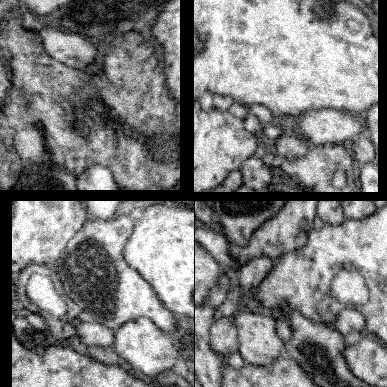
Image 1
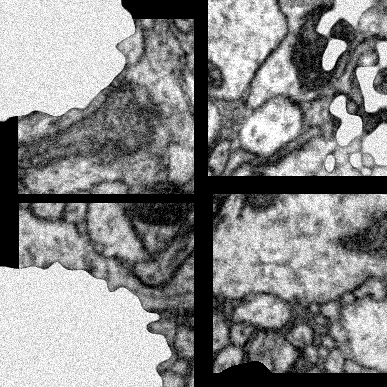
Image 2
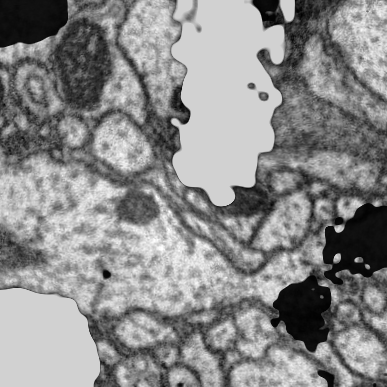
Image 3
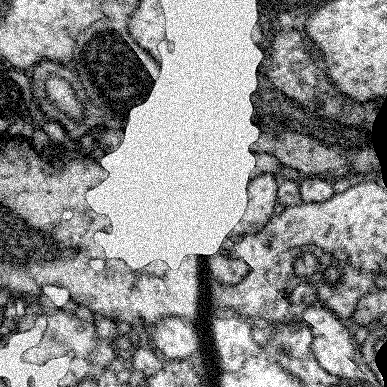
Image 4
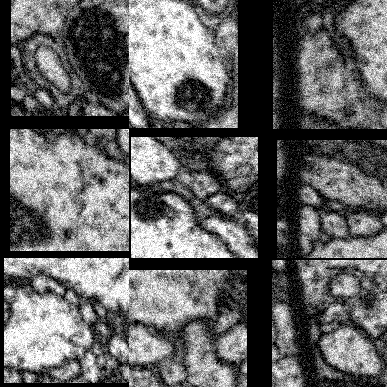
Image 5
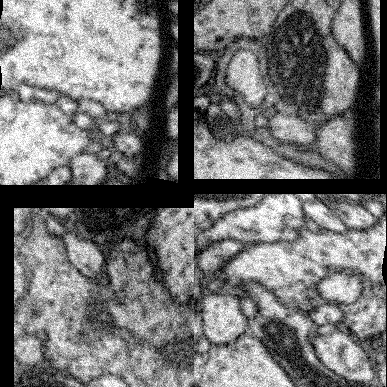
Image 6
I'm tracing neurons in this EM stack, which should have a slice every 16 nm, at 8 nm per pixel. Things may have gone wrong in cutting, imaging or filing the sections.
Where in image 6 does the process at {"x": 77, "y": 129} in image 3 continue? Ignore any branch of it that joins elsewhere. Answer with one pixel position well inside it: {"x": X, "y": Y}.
{"x": 291, "y": 131}

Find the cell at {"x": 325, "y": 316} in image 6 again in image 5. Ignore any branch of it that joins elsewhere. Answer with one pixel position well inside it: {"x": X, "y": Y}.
{"x": 335, "y": 313}

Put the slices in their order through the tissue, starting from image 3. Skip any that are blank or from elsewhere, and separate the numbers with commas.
3, 2, 4, 5, 1, 6

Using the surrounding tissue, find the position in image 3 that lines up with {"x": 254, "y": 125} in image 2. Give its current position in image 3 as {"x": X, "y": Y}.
{"x": 139, "y": 145}

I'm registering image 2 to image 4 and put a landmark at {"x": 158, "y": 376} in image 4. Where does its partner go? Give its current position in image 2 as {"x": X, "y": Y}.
{"x": 290, "y": 347}

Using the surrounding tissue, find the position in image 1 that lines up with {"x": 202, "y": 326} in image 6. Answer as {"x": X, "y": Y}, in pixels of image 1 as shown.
{"x": 236, "y": 340}

